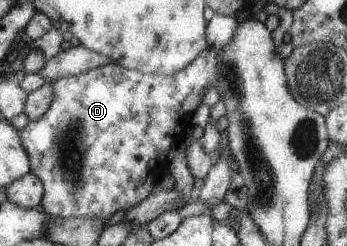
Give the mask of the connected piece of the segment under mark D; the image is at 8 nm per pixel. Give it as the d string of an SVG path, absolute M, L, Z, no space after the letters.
M212 47L206 48L198 57L195 57L184 69L169 76L156 74L143 74L136 70L129 70L118 65L116 62L91 69L86 73L79 73L75 76L58 78L51 84L53 92L52 104L48 111L36 119L29 121L26 127L20 131L20 140L28 158L30 159L30 172L34 173L43 184L43 195L40 201L42 209L51 217L68 218L80 217L87 219L109 219L118 211L128 212L132 207L139 205L144 199L147 199L154 191L161 174L168 172L168 151L182 142L182 137L187 130L193 130L192 116L195 110L202 105L202 95L210 86L214 86L218 75L219 57L216 50Z

